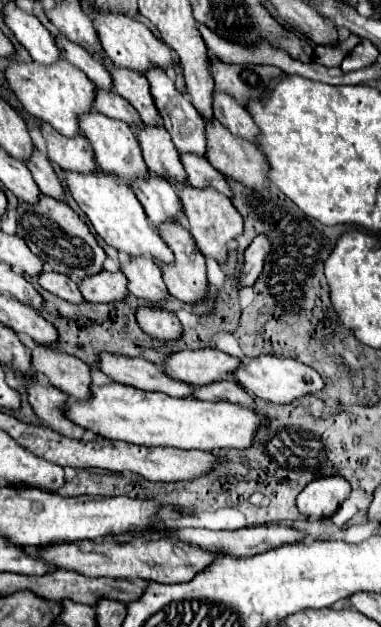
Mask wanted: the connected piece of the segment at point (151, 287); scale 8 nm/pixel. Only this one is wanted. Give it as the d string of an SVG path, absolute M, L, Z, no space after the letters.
M128 256L122 272L128 278L128 292L130 294L140 296L152 304L156 304L158 300L168 296L168 290L162 280L162 272L160 272L160 268L156 268L156 264L150 258Z

